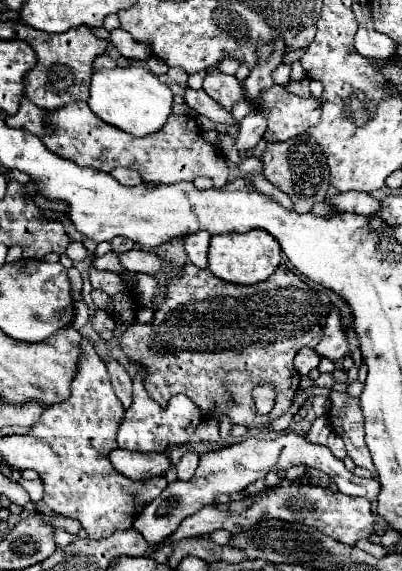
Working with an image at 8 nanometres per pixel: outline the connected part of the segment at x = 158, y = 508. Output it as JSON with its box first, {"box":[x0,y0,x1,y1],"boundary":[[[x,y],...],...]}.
{"box":[133,434,379,546],"boundary":[[[281,434],[275,440],[253,440],[247,438],[241,444],[233,444],[215,452],[207,452],[199,458],[199,466],[195,476],[189,482],[175,480],[173,484],[167,484],[167,488],[161,492],[159,498],[151,502],[151,506],[145,506],[145,510],[137,516],[133,522],[133,528],[147,540],[149,546],[159,546],[165,542],[177,526],[197,510],[201,510],[207,504],[213,504],[217,494],[235,494],[245,490],[251,482],[265,478],[267,472],[275,470],[289,470],[291,466],[305,466],[305,468],[315,468],[331,476],[339,490],[343,494],[351,496],[365,496],[371,502],[377,500],[379,494],[379,482],[375,478],[357,478],[353,472],[349,472],[343,464],[343,460],[337,460],[327,446],[315,446],[305,440],[305,436],[295,436],[295,434]]]}

